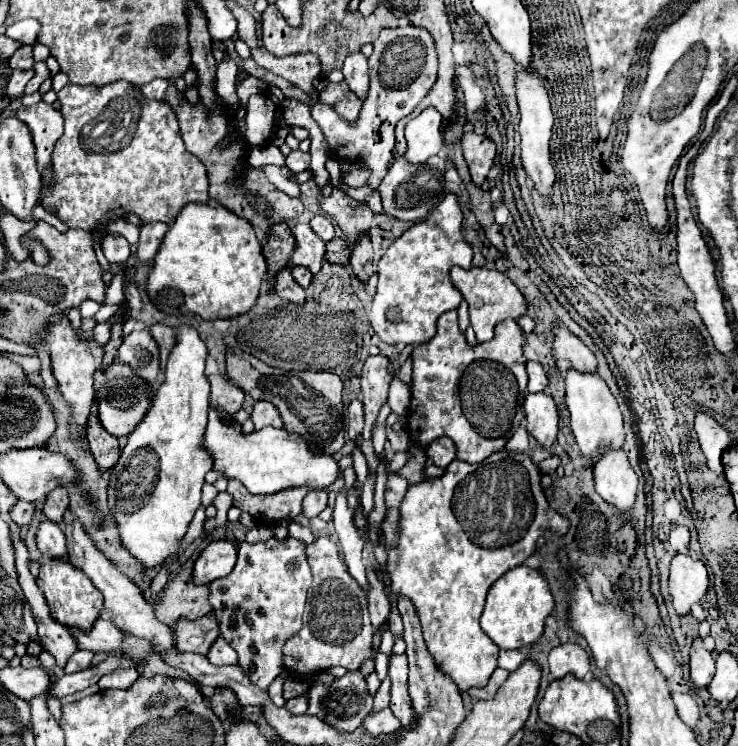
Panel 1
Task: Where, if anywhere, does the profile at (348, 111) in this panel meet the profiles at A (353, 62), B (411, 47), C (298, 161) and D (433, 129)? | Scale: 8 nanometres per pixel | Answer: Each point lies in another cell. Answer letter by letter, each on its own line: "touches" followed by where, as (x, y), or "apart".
A: touches (351, 90)
B: touches (339, 114)
C: apart
D: apart

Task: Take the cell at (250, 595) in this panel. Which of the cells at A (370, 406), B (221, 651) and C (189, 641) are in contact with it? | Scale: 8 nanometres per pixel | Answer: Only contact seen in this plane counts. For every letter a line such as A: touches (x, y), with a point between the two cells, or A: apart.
A: apart
B: touches (230, 646)
C: touches (218, 622)

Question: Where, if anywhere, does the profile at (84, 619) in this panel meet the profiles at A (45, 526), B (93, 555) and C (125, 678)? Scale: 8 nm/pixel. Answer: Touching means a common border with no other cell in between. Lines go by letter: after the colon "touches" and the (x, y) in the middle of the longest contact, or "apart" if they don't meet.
A: touches (54, 558)
B: touches (88, 578)
C: apart

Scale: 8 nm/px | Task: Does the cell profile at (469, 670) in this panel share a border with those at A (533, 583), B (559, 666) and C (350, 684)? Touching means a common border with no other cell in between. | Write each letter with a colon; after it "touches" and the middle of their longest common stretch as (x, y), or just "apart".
A: touches (484, 605)
B: apart
C: apart

